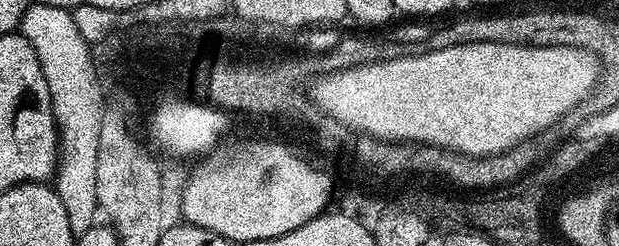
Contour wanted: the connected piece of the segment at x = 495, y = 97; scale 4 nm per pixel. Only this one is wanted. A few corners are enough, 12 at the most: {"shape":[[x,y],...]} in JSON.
{"shape":[[462,43],[325,72],[360,135],[497,156],[602,76],[591,51]]}

